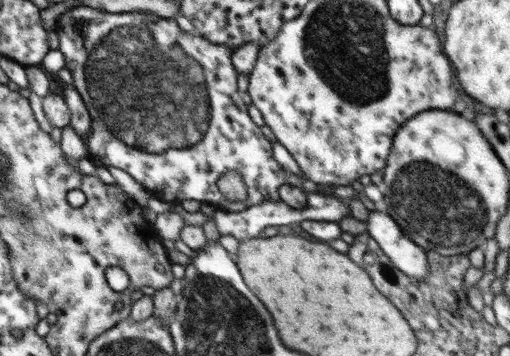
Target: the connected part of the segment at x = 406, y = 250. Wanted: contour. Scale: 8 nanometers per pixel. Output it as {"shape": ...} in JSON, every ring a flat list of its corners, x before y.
{"shape":[[382,207,370,211,367,225,367,233,378,242,382,251,402,273,425,279,429,274,426,251,404,235]]}

